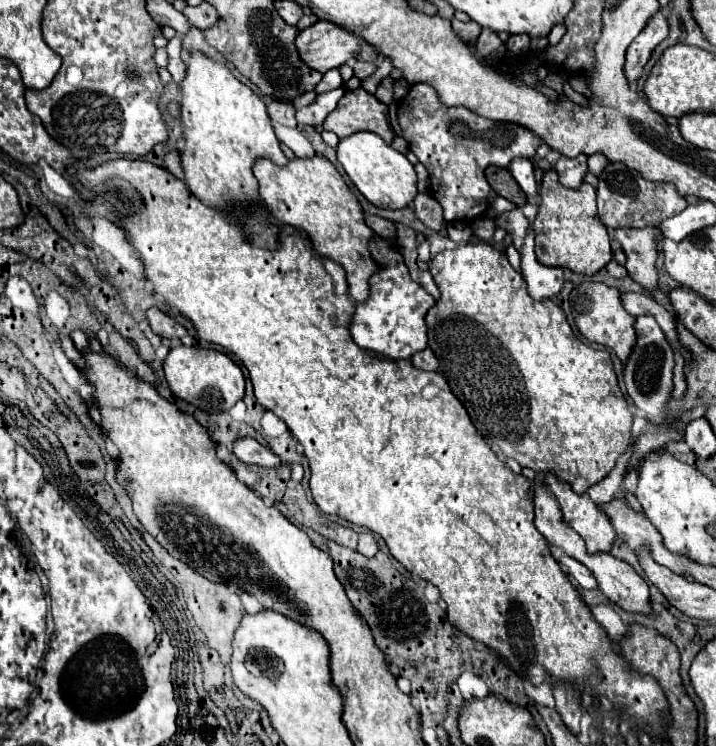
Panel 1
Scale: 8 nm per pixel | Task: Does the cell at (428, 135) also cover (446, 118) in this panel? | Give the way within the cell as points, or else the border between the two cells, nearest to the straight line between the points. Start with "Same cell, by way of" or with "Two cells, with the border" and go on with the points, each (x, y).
Same cell, by way of (438, 132)

